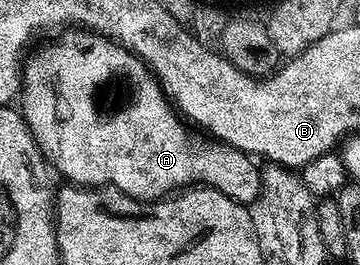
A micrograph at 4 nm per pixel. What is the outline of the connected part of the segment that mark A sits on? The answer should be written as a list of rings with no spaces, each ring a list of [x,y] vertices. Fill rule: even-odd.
[[[75,30],[70,34],[64,35],[63,41],[60,44],[55,44],[51,48],[44,50],[40,56],[35,57],[31,65],[26,65],[25,73],[21,78],[21,101],[23,100],[23,108],[21,107],[21,115],[27,121],[27,127],[35,136],[35,143],[39,145],[43,155],[50,167],[56,173],[60,172],[63,176],[68,176],[68,181],[71,181],[77,186],[110,186],[119,188],[125,194],[129,194],[135,200],[158,200],[168,194],[174,193],[176,190],[182,189],[184,186],[210,186],[218,190],[221,194],[231,196],[238,204],[252,205],[258,198],[259,192],[262,189],[262,182],[260,180],[261,168],[252,157],[247,153],[237,150],[232,144],[224,144],[216,142],[214,139],[207,138],[207,141],[201,142],[194,140],[193,137],[187,134],[188,125],[181,119],[180,113],[173,107],[170,99],[159,87],[159,81],[151,75],[150,68],[139,59],[138,56],[133,55],[132,52],[125,48],[119,47],[114,40],[106,36],[97,36],[94,33],[89,33],[85,30]],[[110,76],[124,76],[127,79],[127,84],[131,87],[131,101],[124,106],[120,112],[115,112],[112,116],[106,116],[103,112],[98,112],[95,109],[95,95],[99,92],[99,87],[106,82]]]

